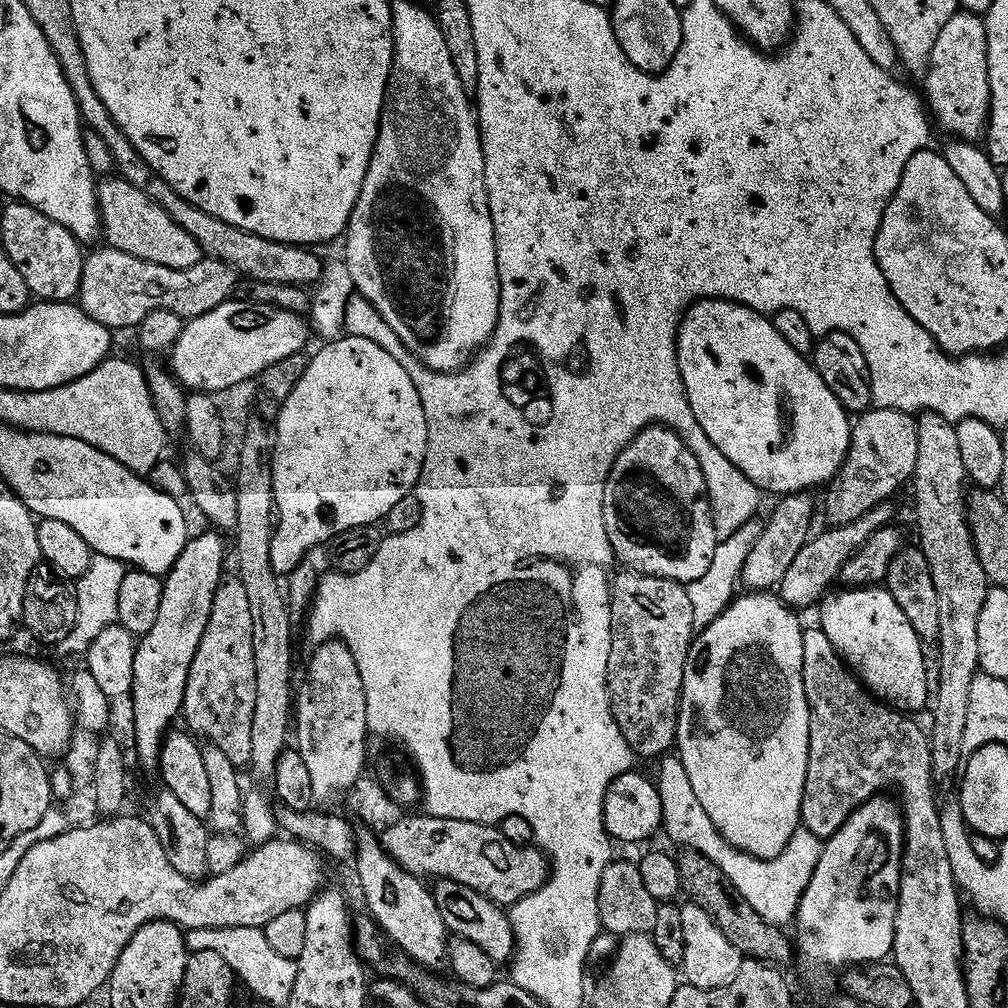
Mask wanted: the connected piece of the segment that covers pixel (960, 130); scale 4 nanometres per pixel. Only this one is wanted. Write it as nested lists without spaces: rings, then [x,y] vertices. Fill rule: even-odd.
[[[961,10],[954,18],[950,18],[950,22],[946,22],[942,34],[938,34],[934,54],[930,54],[923,80],[927,111],[937,125],[940,123],[949,132],[949,137],[976,142],[979,136],[981,139],[987,133],[992,114],[992,95],[988,65],[988,25],[983,15]]]

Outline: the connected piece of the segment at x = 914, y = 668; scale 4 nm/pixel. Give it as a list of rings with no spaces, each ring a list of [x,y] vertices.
[[[884,586],[840,591],[844,592],[833,591],[819,605],[818,624],[841,660],[873,696],[897,712],[916,714],[912,712],[920,712],[924,707],[925,711],[930,704],[930,680],[928,684],[928,672],[924,669],[926,648],[901,607]]]

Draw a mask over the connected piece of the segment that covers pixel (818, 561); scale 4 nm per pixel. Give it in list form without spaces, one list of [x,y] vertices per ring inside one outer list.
[[[892,502],[879,504],[874,506],[874,510],[862,514],[862,518],[854,522],[829,527],[827,529],[829,532],[824,532],[821,536],[813,535],[808,545],[798,554],[798,558],[794,558],[790,570],[786,570],[786,578],[782,578],[778,586],[780,599],[793,610],[808,608],[811,604],[819,605],[825,599],[829,589],[833,587],[831,584],[835,585],[839,581],[842,566],[846,566],[846,562],[850,562],[852,555],[862,550],[862,546],[866,546],[866,542],[870,542],[870,538],[874,538],[878,530],[889,527],[895,521],[892,520],[896,516],[894,505],[895,503]]]

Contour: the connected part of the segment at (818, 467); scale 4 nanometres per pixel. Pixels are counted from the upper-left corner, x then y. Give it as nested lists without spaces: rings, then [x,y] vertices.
[[[698,300],[684,314],[684,320],[680,323],[680,336],[676,340],[676,353],[678,354],[678,366],[682,374],[684,389],[690,402],[690,410],[694,410],[694,418],[698,418],[698,426],[706,430],[706,435],[754,486],[760,489],[761,493],[768,494],[773,492],[776,498],[793,495],[797,492],[808,492],[812,488],[823,489],[836,479],[840,472],[840,467],[844,465],[844,459],[848,457],[850,442],[852,441],[853,421],[850,419],[850,413],[834,398],[830,391],[830,386],[818,374],[815,363],[809,357],[798,354],[782,334],[772,324],[771,319],[763,312],[756,312],[753,308],[748,308],[745,304],[737,304],[734,300]]]

